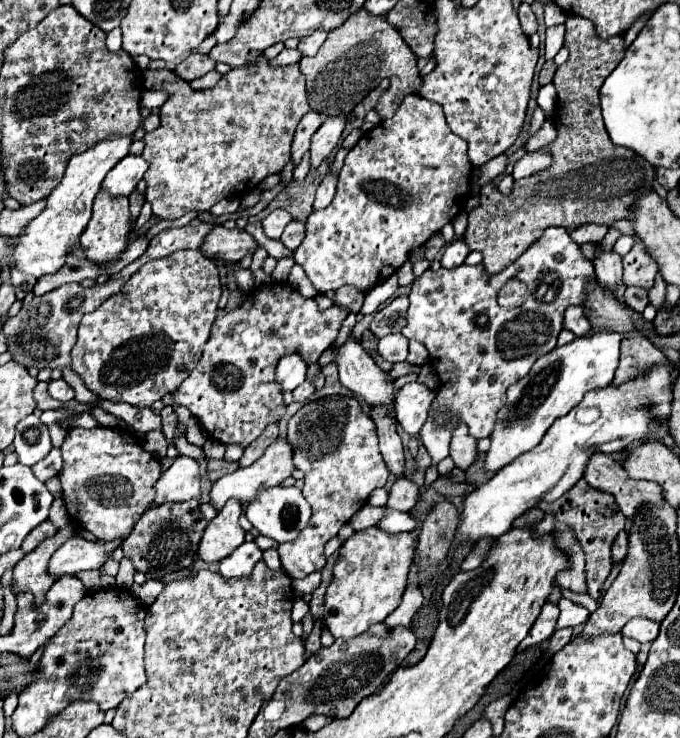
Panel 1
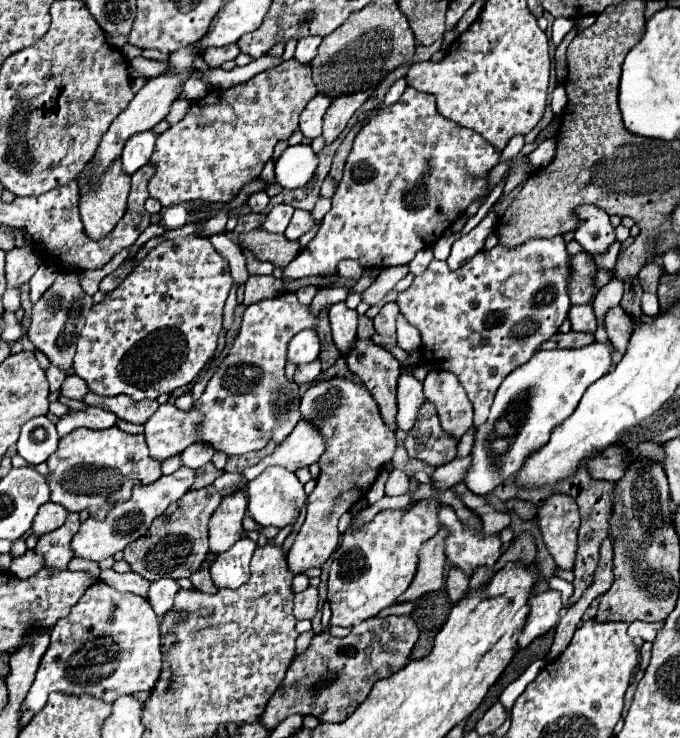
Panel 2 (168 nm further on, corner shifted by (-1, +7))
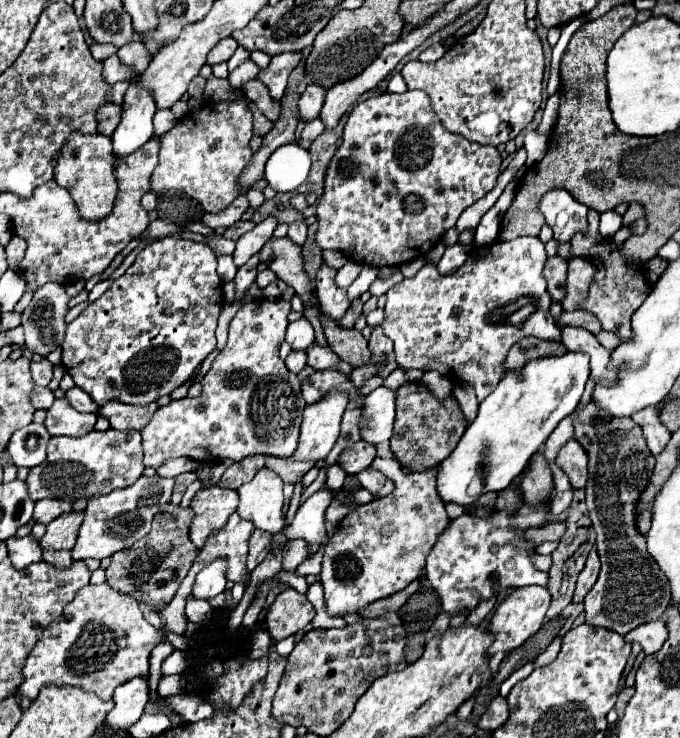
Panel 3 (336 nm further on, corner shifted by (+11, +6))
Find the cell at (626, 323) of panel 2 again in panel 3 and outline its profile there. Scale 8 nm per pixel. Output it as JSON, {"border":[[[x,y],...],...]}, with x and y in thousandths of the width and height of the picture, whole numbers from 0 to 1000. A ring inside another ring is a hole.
{"border":[[[841,420],[841,423],[826,423],[821,436],[818,436],[824,444],[829,442],[847,442],[847,444],[859,444],[871,453],[879,453],[885,444],[882,444],[882,436],[876,434],[876,428],[859,423],[859,420]]]}

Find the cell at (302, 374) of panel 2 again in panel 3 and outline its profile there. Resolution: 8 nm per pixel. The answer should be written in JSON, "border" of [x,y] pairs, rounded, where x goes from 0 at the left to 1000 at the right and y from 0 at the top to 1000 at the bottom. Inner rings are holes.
{"border":[[[429,474],[429,477],[421,482],[418,491],[421,491],[421,496],[424,496],[426,504],[438,507],[438,504],[450,496],[450,477],[435,477],[435,474]]]}

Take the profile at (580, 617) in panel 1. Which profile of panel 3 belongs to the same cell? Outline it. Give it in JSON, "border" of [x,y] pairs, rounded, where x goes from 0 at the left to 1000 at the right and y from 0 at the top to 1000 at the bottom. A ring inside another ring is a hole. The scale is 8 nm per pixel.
{"border":[[[809,680],[791,686],[768,683],[756,696],[744,691],[724,691],[712,702],[682,694],[676,702],[665,705],[659,718],[629,751],[625,767],[625,780],[647,808],[650,827],[662,835],[688,835],[709,813],[721,813],[726,805],[747,797],[768,797],[779,791],[803,794],[806,778],[794,775],[782,762],[788,737],[776,734],[771,721],[776,715],[797,715],[806,707]],[[726,780],[732,780],[732,789],[724,789]]]}

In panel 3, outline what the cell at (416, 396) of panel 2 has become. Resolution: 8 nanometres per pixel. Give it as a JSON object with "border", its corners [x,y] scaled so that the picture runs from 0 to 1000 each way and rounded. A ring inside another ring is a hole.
{"border":[[[568,523],[553,526],[535,542],[535,556],[529,564],[529,591],[538,599],[559,602],[574,596],[579,558],[582,558],[582,528],[571,528]]]}

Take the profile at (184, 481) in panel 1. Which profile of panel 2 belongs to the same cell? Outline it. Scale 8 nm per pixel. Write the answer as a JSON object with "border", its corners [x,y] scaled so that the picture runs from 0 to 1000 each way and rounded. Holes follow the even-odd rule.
{"border":[[[256,638],[253,644],[238,644],[229,654],[197,660],[194,673],[185,682],[168,687],[153,706],[141,706],[132,701],[126,709],[118,711],[118,720],[106,728],[109,755],[132,760],[150,760],[156,755],[165,755],[168,749],[179,747],[188,736],[209,728],[218,720],[226,701],[238,698],[247,690],[247,684],[256,682],[259,676],[262,676],[262,638]]]}

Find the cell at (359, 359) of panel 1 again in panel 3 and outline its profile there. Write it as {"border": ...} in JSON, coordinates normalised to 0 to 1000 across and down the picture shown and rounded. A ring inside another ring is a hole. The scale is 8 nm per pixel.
{"border":[[[474,358],[465,369],[465,398],[468,398],[468,409],[471,409],[471,420],[485,428],[488,434],[500,436],[500,431],[506,428],[506,423],[515,415],[512,398],[509,393],[497,390],[491,382],[497,366],[485,363],[482,358]]]}

